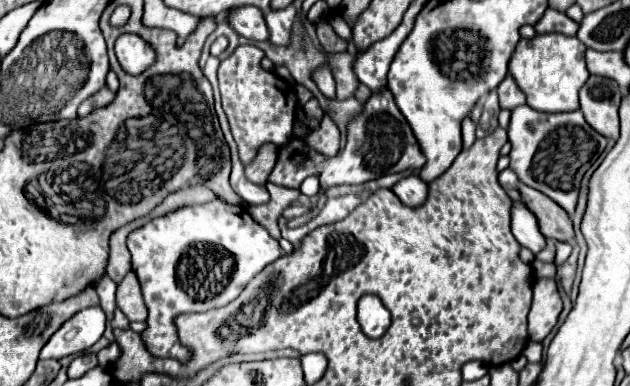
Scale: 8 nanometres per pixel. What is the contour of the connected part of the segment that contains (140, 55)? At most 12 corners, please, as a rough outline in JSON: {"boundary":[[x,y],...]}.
{"boundary":[[136,34],[116,40],[116,56],[128,74],[144,72],[156,58]]}

